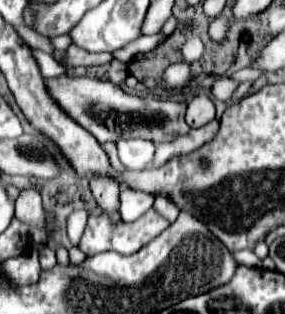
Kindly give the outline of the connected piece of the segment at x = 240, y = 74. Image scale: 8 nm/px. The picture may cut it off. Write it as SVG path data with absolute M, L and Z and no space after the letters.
M240 69L240 71L232 73L232 79L238 81L238 83L244 83L244 81L254 81L254 79L258 79L260 75L262 75L262 73L256 71L256 69Z

